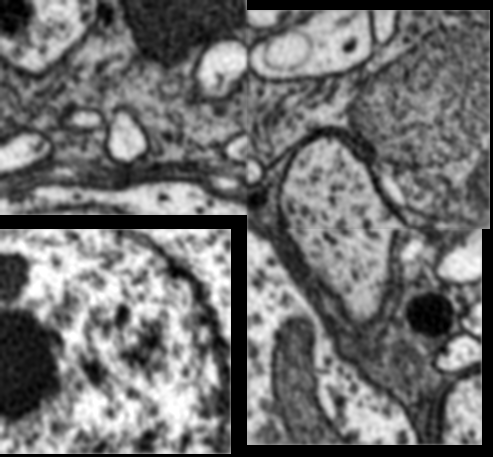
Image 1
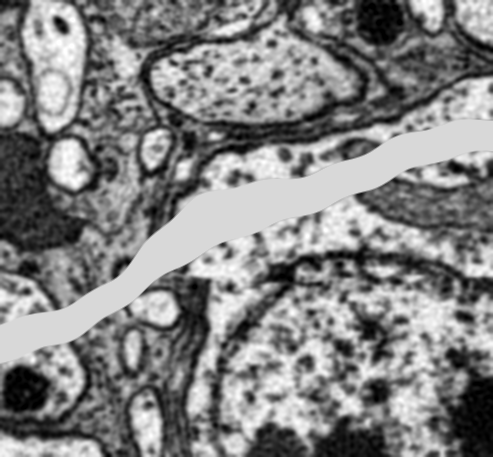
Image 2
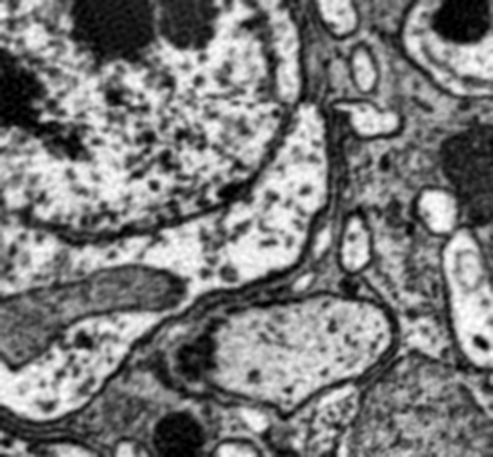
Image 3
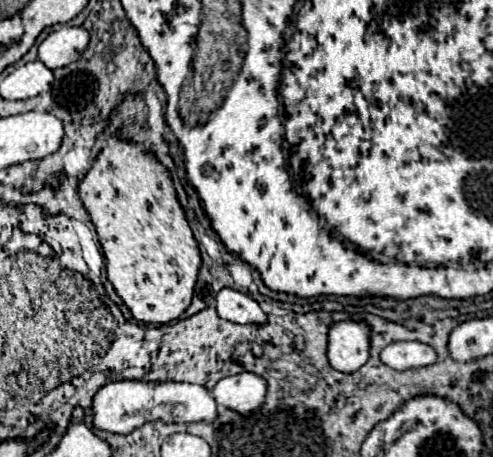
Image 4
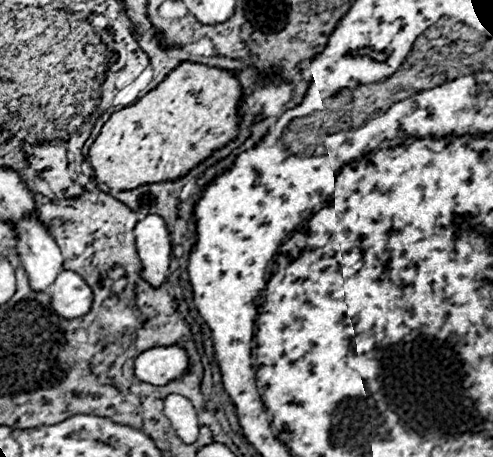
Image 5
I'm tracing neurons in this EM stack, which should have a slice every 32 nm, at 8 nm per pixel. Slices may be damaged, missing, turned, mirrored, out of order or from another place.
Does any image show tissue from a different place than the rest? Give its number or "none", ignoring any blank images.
none

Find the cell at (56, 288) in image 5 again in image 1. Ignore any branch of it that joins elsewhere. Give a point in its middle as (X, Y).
(220, 71)

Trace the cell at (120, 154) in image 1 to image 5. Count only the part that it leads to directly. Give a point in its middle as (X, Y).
(157, 367)

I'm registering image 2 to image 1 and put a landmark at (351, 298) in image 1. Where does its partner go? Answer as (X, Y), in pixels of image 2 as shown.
(341, 94)

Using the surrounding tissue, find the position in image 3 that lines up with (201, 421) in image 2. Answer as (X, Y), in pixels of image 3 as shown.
(272, 22)

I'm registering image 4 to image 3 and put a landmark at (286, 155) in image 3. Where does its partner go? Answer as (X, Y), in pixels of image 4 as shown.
(323, 243)

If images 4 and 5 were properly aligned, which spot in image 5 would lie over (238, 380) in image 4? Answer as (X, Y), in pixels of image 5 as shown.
(83, 286)

